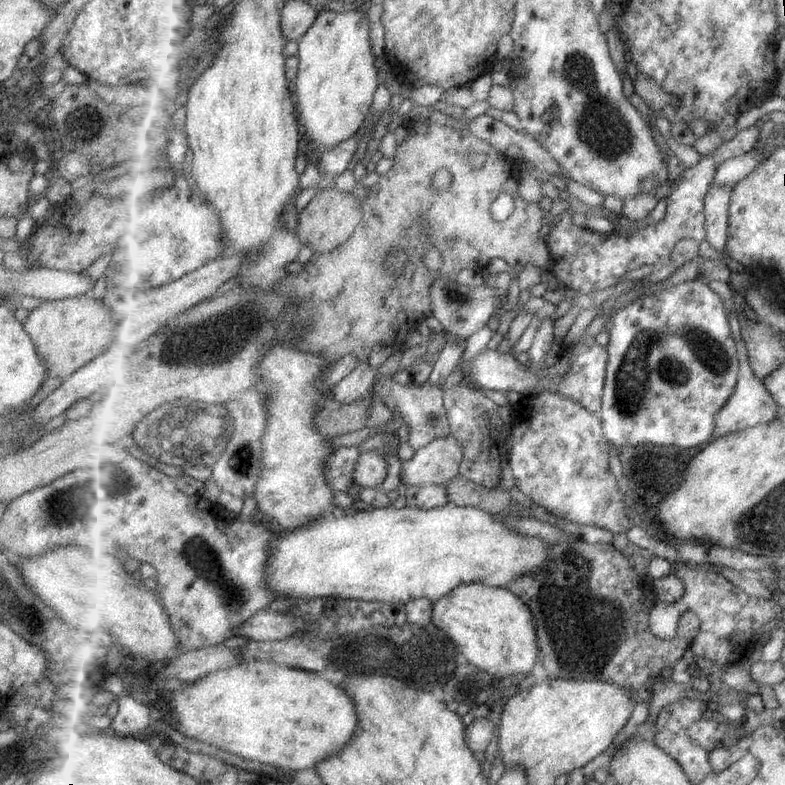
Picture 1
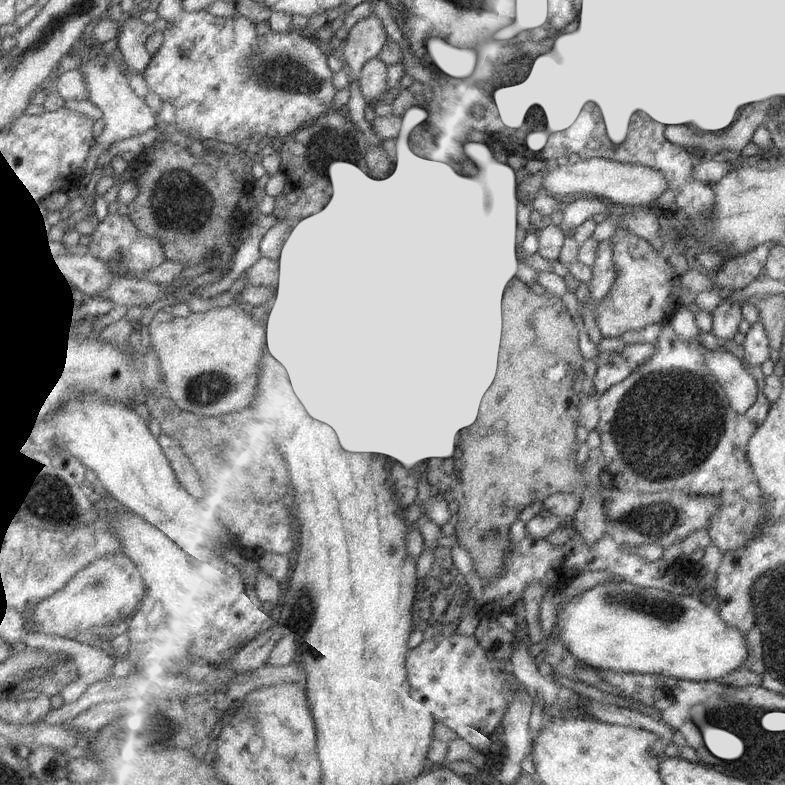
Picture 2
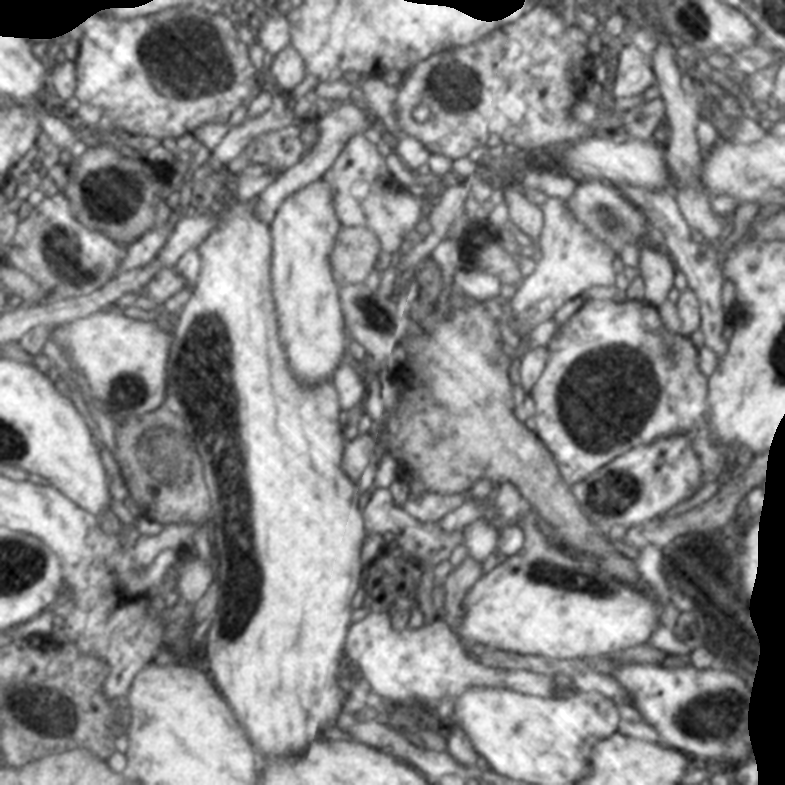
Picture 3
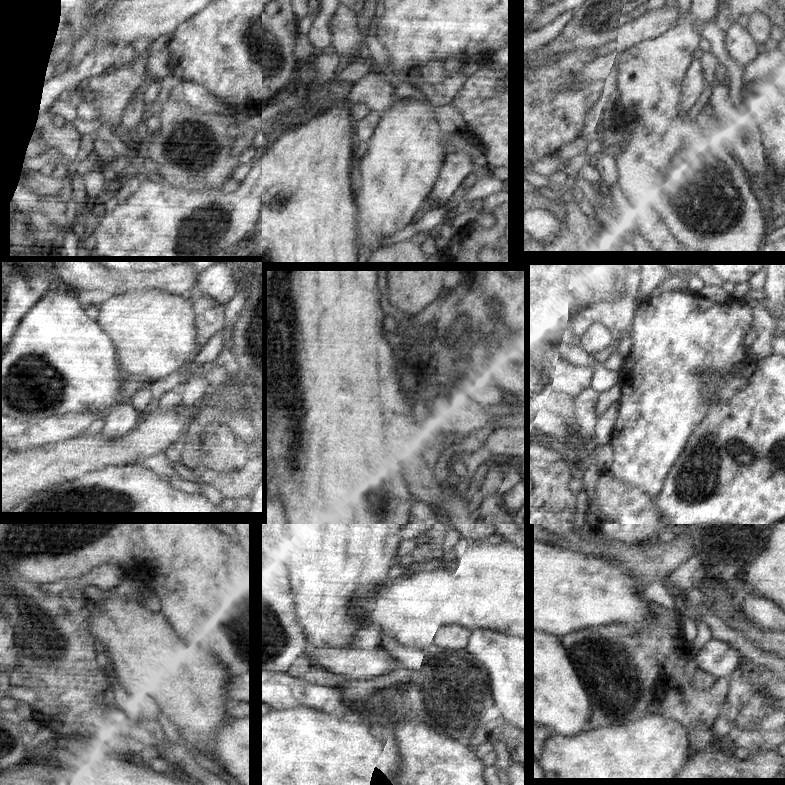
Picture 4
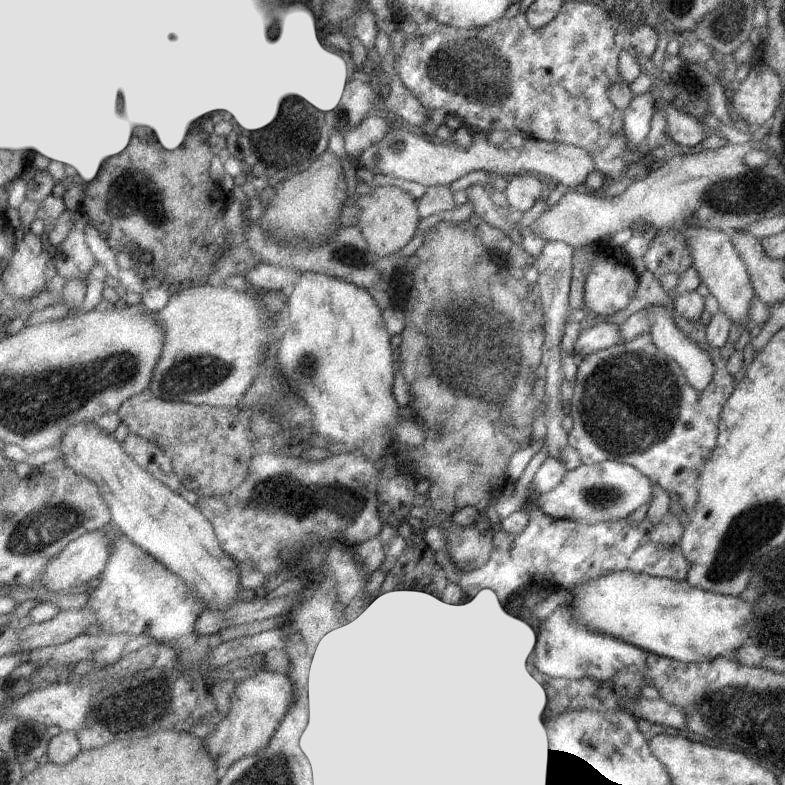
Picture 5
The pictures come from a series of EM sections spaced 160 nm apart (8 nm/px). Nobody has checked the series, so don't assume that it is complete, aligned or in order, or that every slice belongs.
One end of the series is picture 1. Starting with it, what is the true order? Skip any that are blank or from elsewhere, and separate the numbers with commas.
1, 4, 3, 2, 5

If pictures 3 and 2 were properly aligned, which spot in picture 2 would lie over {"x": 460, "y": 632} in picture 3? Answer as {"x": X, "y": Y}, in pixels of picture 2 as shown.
{"x": 520, "y": 650}

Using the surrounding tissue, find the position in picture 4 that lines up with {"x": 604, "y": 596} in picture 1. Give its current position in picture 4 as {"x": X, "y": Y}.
{"x": 648, "y": 649}

